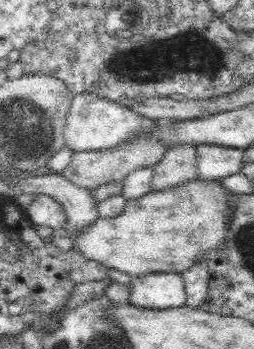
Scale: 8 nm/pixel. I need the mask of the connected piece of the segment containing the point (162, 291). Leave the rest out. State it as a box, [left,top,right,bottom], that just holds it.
[129,272,186,310]

